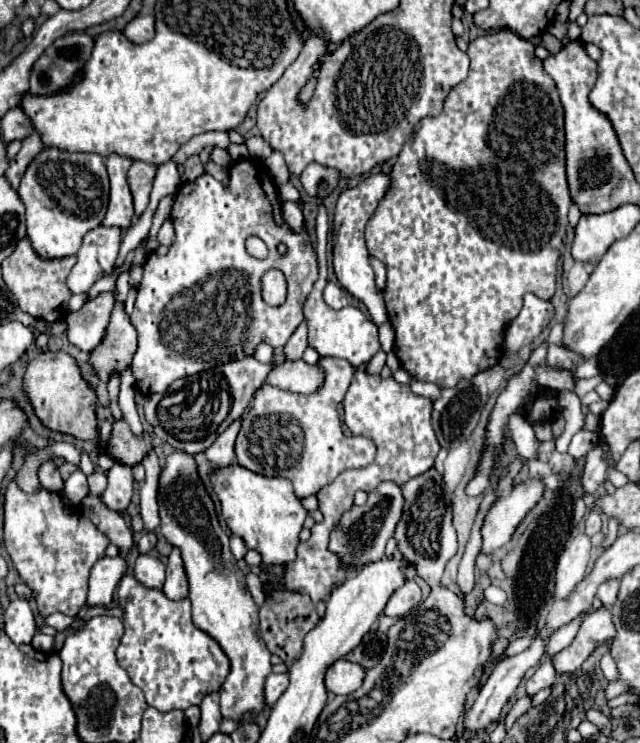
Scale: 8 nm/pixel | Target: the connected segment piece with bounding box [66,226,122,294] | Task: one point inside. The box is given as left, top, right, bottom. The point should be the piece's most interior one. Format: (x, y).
(96, 256)

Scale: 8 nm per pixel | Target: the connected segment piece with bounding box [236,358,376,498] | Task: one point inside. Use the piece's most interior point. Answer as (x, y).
(299, 436)

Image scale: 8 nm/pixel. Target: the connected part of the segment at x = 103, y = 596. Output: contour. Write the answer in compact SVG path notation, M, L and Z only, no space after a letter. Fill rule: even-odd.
M100 558L90 570L90 584L88 584L88 606L110 606L114 590L120 578L126 574L128 562L126 558Z

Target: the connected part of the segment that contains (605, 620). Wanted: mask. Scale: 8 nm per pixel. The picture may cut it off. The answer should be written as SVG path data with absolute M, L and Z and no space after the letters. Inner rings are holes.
M600 606L598 610L588 612L584 618L574 642L558 652L552 662L558 674L562 672L574 672L582 666L582 662L604 642L614 640L616 636L616 626L612 622L612 612L608 606Z

